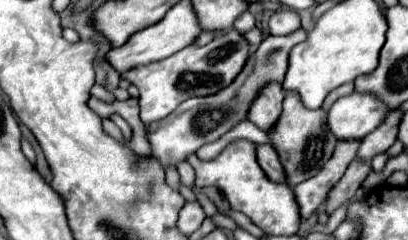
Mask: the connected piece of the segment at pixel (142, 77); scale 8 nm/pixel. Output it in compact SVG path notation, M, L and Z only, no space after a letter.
M229 30L215 36L205 46L187 46L165 60L123 72L121 78L137 86L140 118L145 124L149 124L153 120L165 118L169 112L177 108L177 104L181 104L187 98L209 96L227 88L243 70L247 56L249 56L249 42L237 30Z

